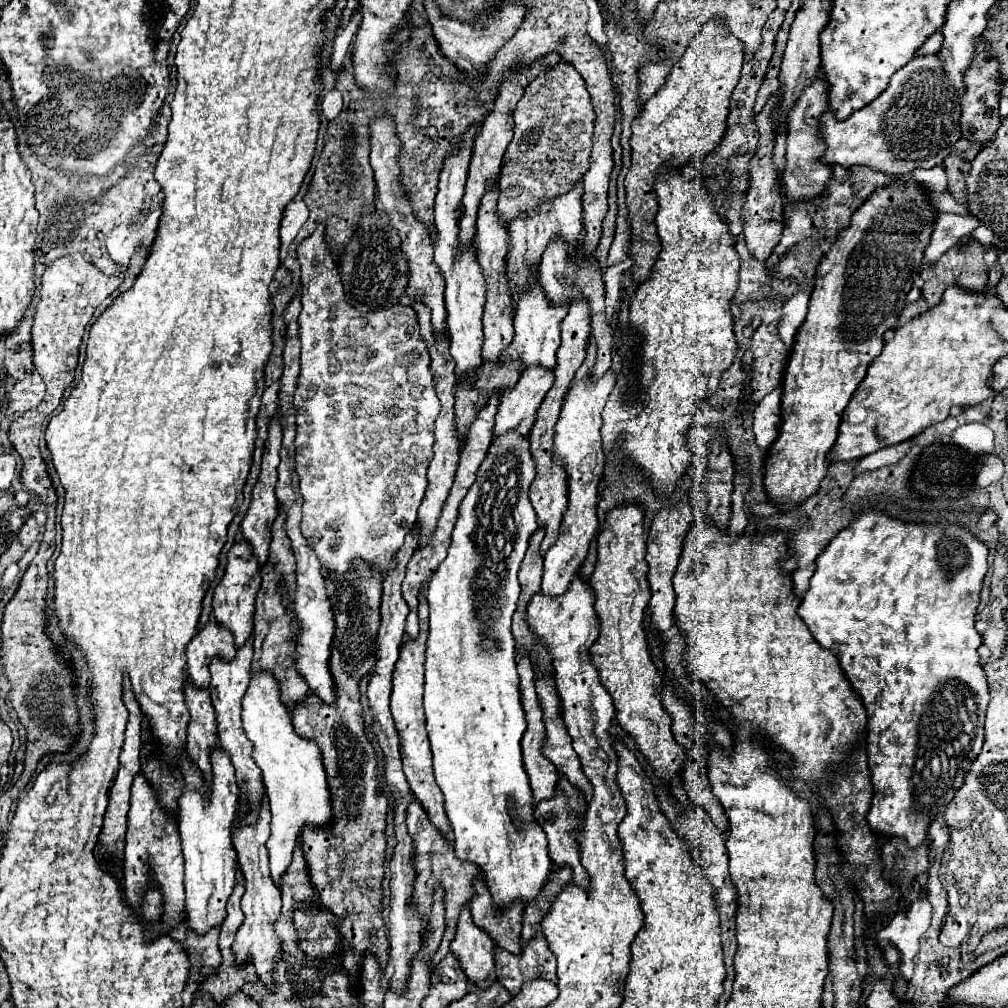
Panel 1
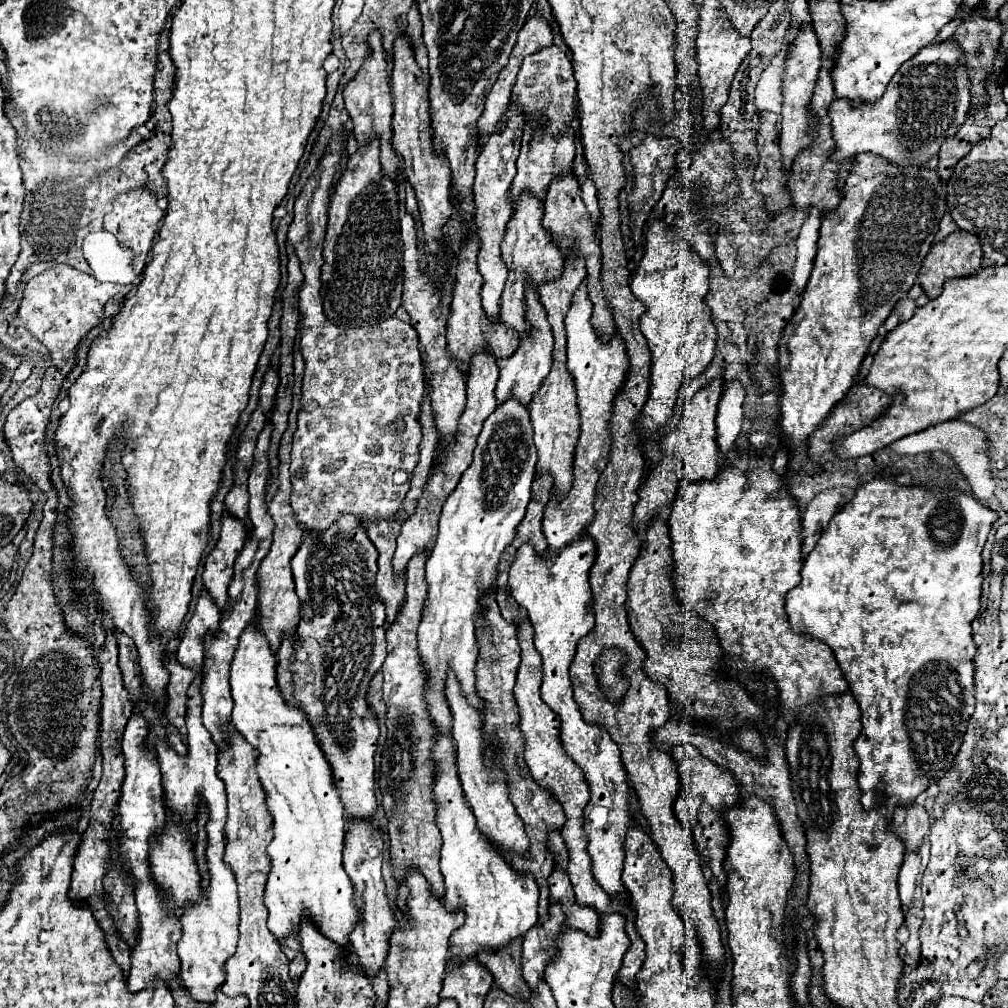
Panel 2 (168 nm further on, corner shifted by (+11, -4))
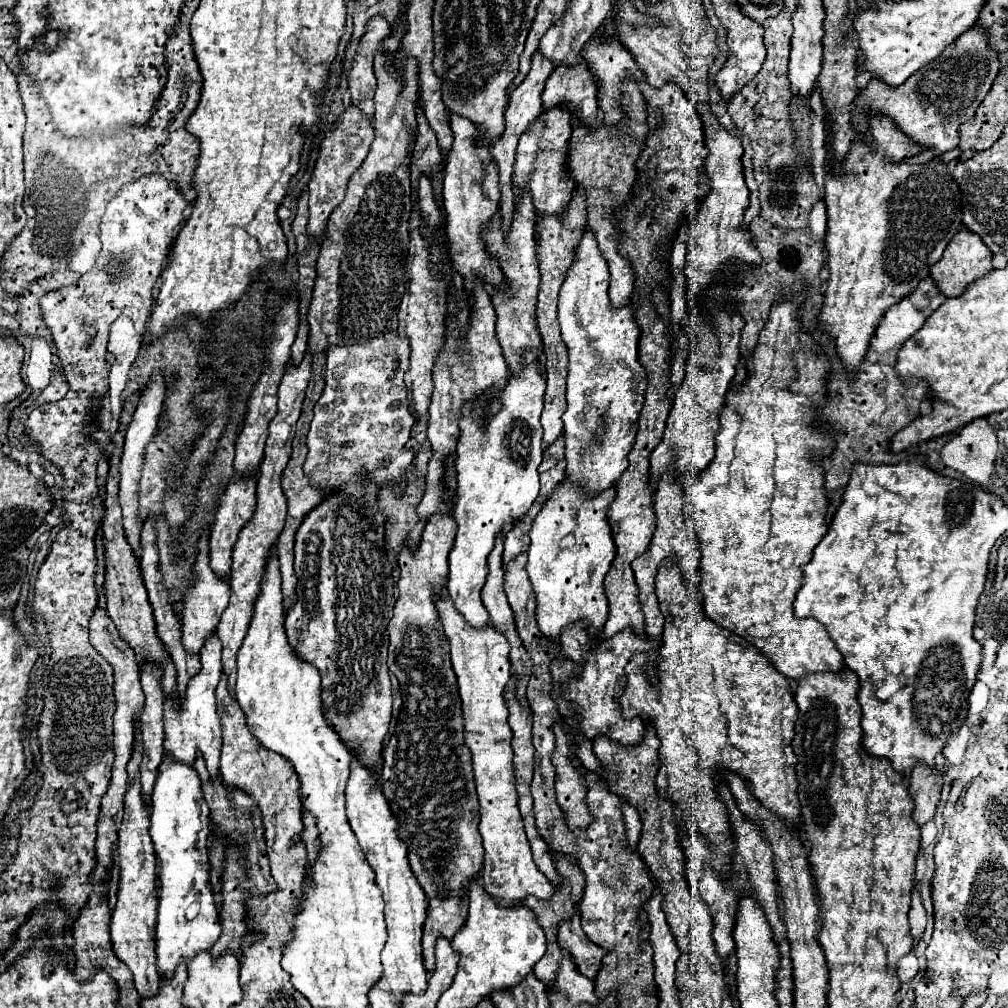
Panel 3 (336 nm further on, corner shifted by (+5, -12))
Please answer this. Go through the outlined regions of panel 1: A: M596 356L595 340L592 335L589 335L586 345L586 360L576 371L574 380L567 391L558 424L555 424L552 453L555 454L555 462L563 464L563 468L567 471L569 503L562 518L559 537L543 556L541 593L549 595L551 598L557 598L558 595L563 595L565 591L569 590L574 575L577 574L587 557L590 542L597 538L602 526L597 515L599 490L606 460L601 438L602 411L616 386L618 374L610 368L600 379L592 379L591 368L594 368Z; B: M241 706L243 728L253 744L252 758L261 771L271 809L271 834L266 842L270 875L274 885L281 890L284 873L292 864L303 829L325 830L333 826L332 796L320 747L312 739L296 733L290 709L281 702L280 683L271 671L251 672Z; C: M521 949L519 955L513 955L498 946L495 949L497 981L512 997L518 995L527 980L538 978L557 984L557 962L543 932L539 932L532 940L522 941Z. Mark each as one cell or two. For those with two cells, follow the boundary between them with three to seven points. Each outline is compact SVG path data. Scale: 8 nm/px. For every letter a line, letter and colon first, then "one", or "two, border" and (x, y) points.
A: one
B: one
C: one

